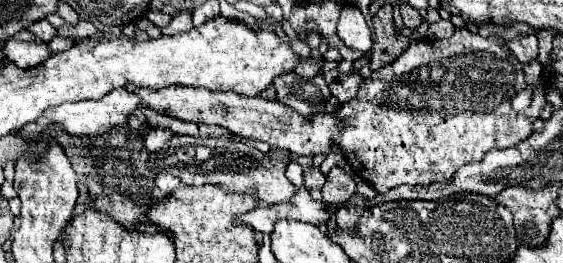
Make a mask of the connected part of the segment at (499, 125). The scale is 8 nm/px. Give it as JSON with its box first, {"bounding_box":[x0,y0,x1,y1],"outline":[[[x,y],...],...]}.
{"bounding_box":[18,29,544,193],"outline":[[[456,29],[450,39],[422,39],[410,43],[408,49],[390,65],[372,73],[370,79],[364,79],[360,91],[354,99],[344,103],[336,113],[318,115],[318,119],[302,119],[292,107],[280,101],[268,101],[262,97],[244,97],[244,95],[214,95],[206,89],[196,87],[166,87],[162,91],[138,89],[134,93],[126,89],[114,89],[110,95],[104,95],[98,101],[86,103],[66,103],[62,107],[52,107],[42,115],[40,121],[26,123],[18,135],[28,141],[36,141],[42,131],[50,125],[58,125],[68,135],[94,135],[102,131],[102,127],[114,127],[114,123],[126,123],[126,115],[138,105],[148,103],[152,109],[166,109],[172,117],[184,121],[202,121],[214,123],[230,129],[236,135],[264,141],[270,147],[288,149],[294,155],[326,155],[332,143],[338,143],[352,165],[354,173],[358,173],[364,181],[368,181],[378,193],[386,193],[396,185],[428,185],[434,181],[446,181],[454,175],[454,171],[466,163],[478,161],[490,149],[508,149],[516,147],[522,139],[532,135],[532,113],[538,113],[544,107],[542,85],[536,89],[532,97],[532,105],[524,113],[516,113],[510,109],[510,101],[516,93],[526,87],[522,75],[522,63],[516,55],[510,53],[508,47],[500,45],[496,37],[480,37],[470,33],[468,29]]]}

